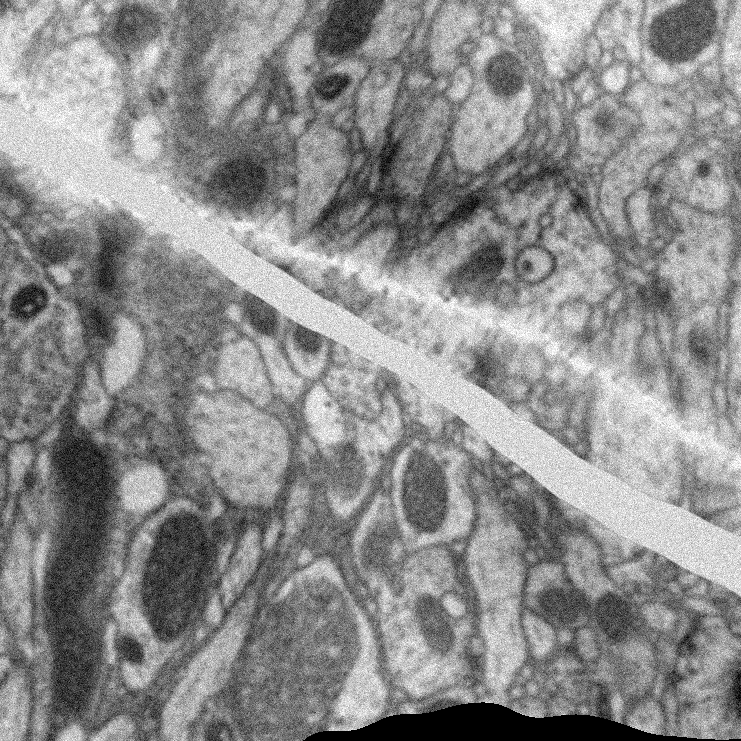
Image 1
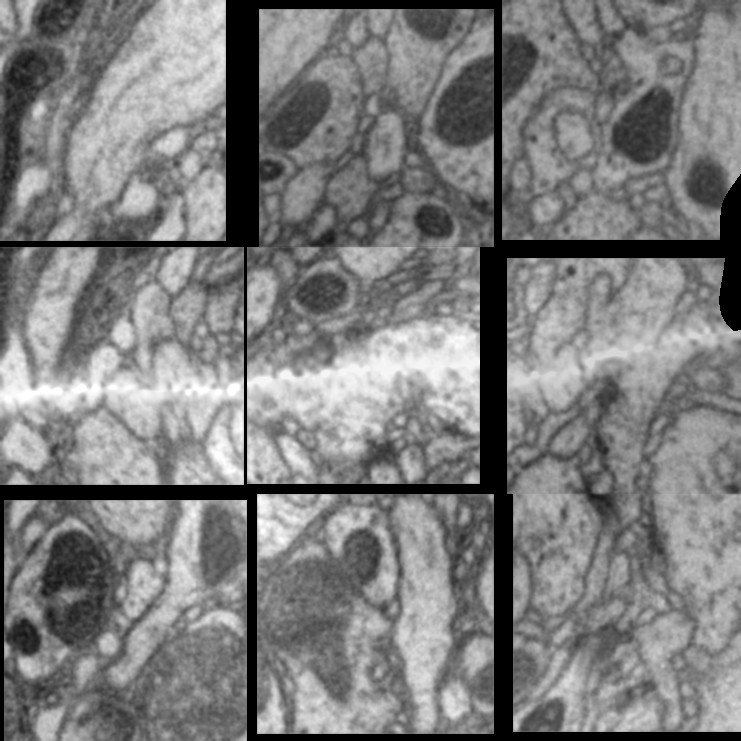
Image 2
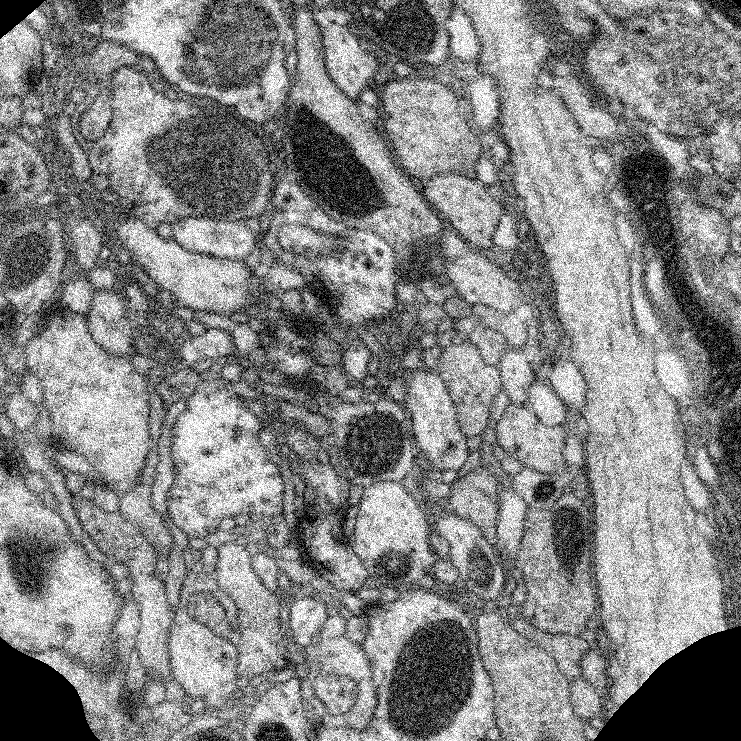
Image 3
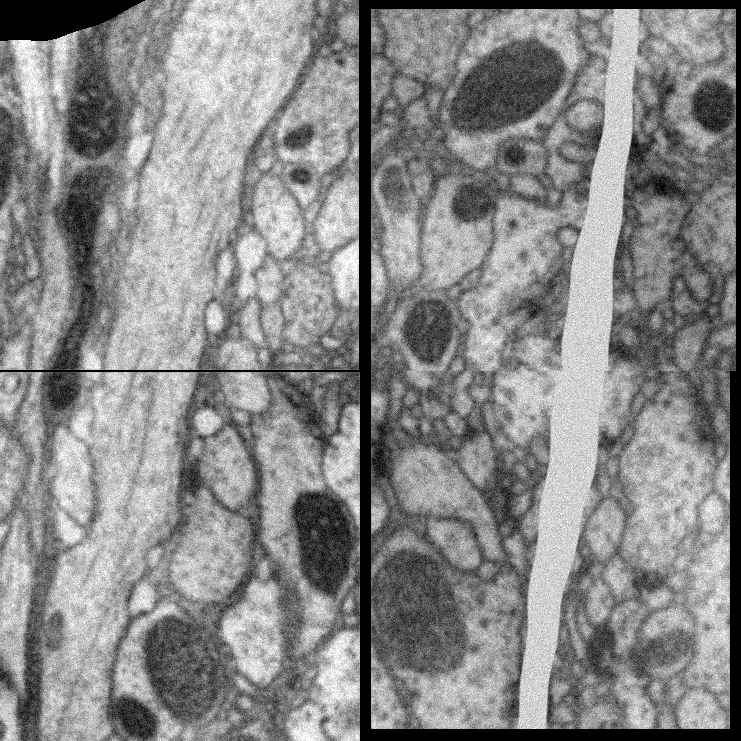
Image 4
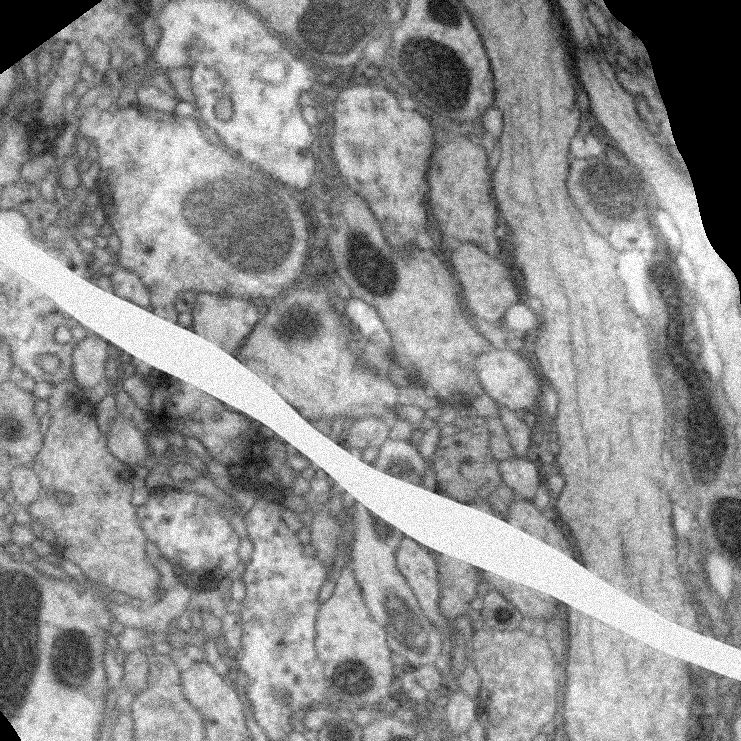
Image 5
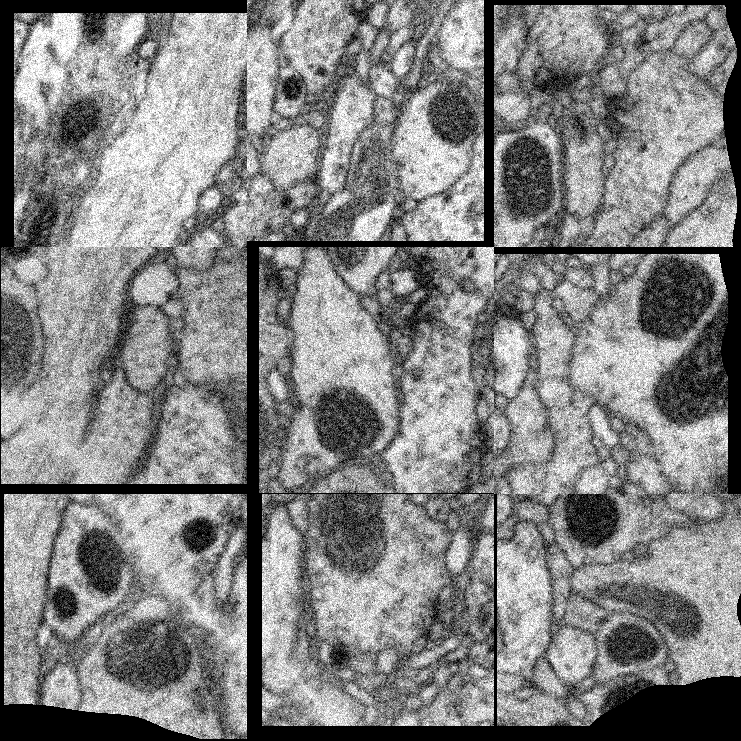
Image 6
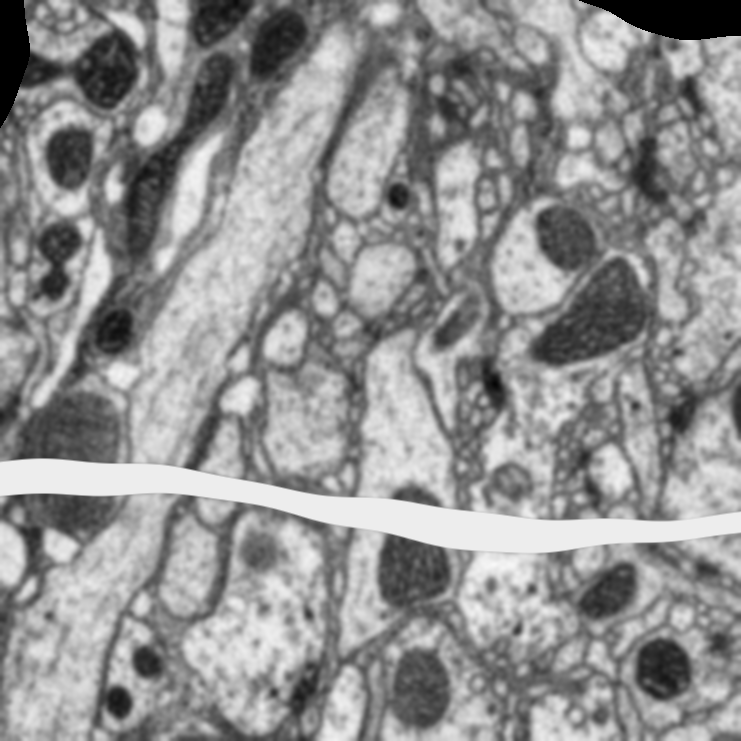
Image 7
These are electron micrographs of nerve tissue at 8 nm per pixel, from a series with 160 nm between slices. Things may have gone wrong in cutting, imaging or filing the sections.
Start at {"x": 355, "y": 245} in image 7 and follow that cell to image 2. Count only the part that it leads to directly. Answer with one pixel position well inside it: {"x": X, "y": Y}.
{"x": 177, "y": 269}

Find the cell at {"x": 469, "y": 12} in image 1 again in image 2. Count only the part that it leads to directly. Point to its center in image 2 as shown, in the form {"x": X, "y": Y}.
{"x": 350, "y": 191}

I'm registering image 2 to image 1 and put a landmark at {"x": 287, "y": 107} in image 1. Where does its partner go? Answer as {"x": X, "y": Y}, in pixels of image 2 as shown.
{"x": 188, "y": 157}

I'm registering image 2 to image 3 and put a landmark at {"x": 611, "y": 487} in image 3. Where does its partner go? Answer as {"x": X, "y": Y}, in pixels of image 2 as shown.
{"x": 195, "y": 106}

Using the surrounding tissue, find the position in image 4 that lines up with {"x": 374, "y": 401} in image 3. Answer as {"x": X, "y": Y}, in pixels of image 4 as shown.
{"x": 395, "y": 361}

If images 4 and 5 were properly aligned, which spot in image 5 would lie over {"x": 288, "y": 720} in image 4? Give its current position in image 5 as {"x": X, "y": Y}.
{"x": 313, "y": 75}

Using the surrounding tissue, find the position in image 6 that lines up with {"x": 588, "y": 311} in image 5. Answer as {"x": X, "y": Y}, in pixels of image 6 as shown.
{"x": 91, "y": 266}

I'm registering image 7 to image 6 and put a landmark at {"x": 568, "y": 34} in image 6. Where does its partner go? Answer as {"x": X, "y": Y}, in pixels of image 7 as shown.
{"x": 668, "y": 161}

